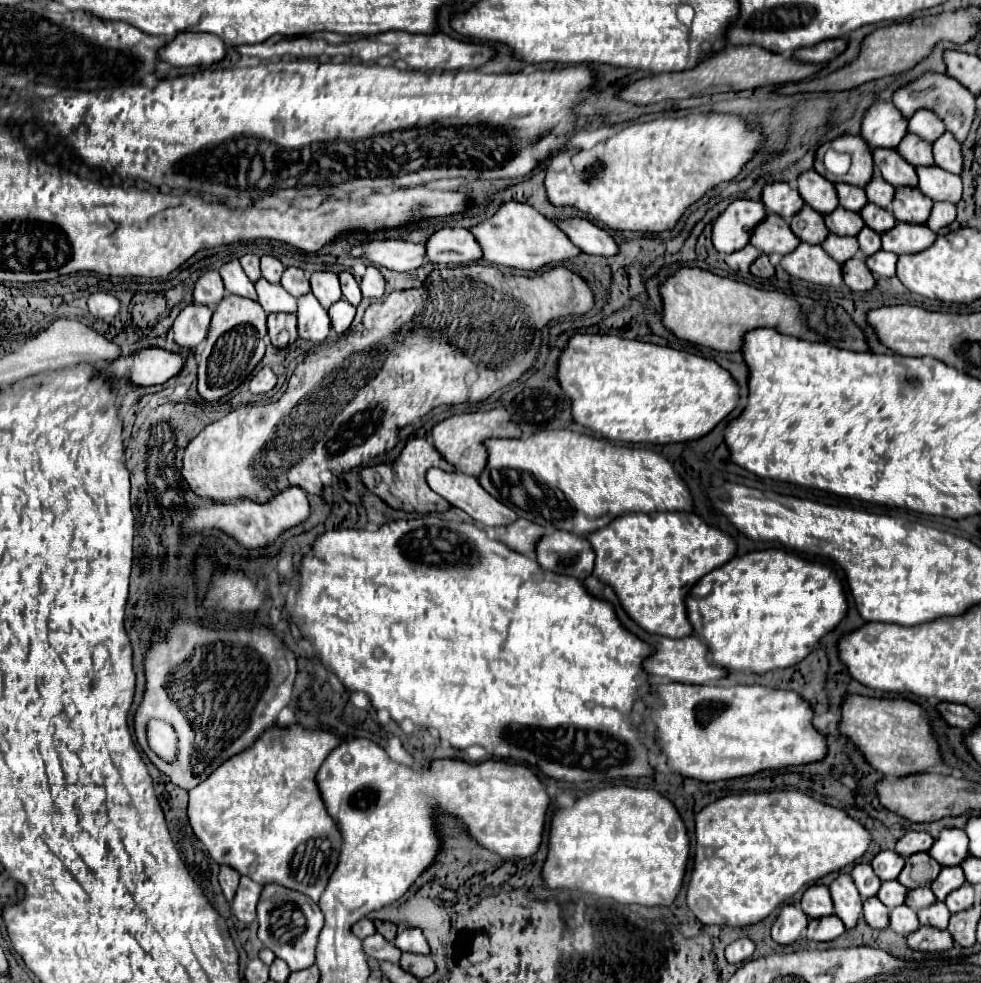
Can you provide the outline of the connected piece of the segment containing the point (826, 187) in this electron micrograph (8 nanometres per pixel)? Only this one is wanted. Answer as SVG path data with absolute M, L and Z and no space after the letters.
M815 170L801 174L797 188L799 188L799 194L805 200L805 204L809 204L821 216L831 214L839 206L835 186L829 180L825 180L823 176L819 176Z

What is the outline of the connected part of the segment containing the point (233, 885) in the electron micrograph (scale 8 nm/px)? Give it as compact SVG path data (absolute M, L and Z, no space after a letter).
M221 866L219 884L221 884L223 896L227 898L227 902L231 902L233 896L235 896L235 892L237 892L237 886L239 886L239 872L235 872L233 868L223 868Z

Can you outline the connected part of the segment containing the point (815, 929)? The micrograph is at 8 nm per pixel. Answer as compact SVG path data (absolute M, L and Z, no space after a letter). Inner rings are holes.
M827 916L823 920L809 920L805 936L815 942L829 942L839 938L843 932L845 932L843 922L837 916Z

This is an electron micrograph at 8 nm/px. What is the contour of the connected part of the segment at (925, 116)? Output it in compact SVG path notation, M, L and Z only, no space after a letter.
M919 112L909 120L909 132L917 134L919 138L927 140L929 144L933 144L935 140L939 140L939 136L943 136L947 130L943 126L943 122L933 114L933 112Z

